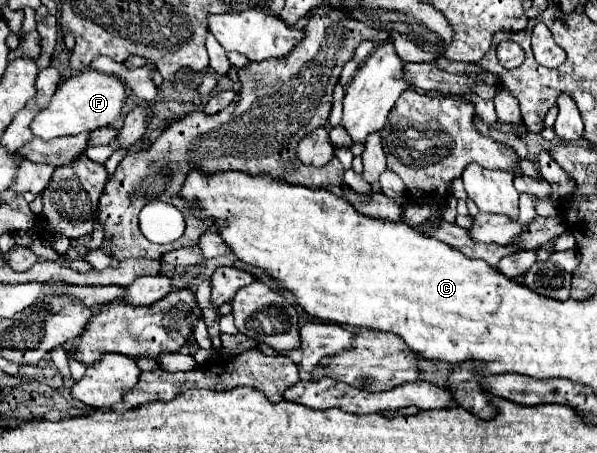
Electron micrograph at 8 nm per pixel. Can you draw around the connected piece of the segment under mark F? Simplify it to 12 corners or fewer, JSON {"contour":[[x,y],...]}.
{"contour":[[85,69],[31,123],[39,139],[119,121],[129,87]]}

